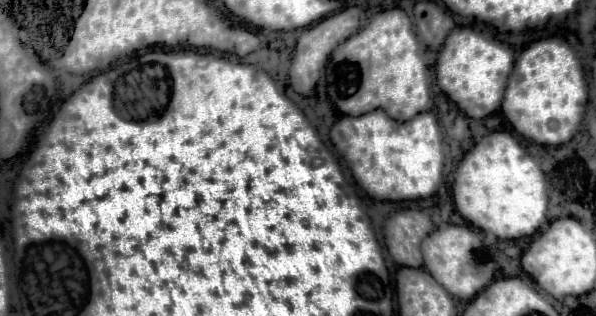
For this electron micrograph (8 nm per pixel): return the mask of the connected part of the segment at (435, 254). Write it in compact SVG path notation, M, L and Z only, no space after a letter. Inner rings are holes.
M445 224L437 228L431 236L427 236L421 244L421 252L425 258L425 270L455 298L471 300L475 298L489 282L493 282L493 274L487 270L477 270L473 266L473 250L485 250L483 232L473 230L471 226L453 226Z

